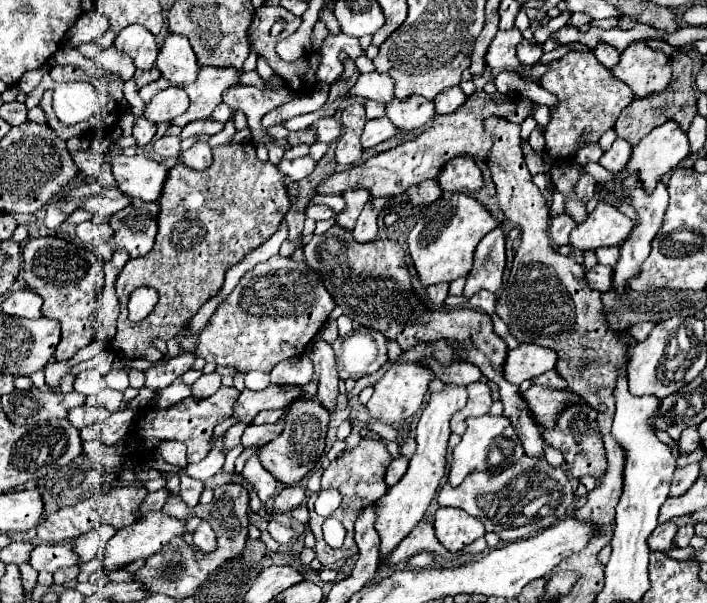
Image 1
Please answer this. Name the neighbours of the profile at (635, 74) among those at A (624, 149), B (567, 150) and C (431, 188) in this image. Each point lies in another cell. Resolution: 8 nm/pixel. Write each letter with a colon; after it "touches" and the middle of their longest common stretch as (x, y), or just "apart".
A: apart
B: touches (622, 81)
C: apart

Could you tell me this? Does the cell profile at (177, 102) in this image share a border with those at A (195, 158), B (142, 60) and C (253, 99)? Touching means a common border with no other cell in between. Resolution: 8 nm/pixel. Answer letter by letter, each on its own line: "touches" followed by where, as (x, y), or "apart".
A: apart
B: apart
C: apart

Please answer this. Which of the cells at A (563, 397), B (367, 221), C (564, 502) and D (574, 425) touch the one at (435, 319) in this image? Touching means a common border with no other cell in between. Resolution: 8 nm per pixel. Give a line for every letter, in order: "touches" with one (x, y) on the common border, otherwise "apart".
A: touches (530, 412)
B: touches (363, 243)
C: touches (533, 457)
D: touches (542, 436)

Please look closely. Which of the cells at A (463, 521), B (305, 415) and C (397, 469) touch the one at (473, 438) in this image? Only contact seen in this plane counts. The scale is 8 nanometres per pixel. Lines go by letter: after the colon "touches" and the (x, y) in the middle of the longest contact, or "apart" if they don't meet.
A: apart
B: apart
C: apart

